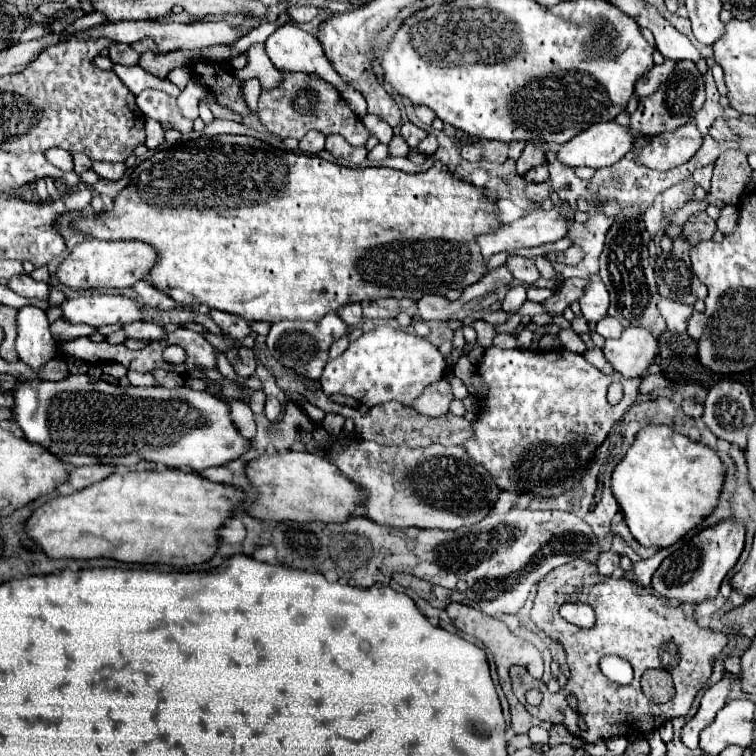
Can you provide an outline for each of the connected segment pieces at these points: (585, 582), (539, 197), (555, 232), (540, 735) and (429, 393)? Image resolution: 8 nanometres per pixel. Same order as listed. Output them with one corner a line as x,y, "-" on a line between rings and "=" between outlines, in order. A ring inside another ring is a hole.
576,559
554,569
538,583
530,619
566,651
570,687
574,691
570,695
576,697
578,705
574,709
568,707
564,725
572,735
584,739
586,743
612,737
630,737
632,733
646,735
660,729
674,717
684,717
690,711
696,693
710,679
716,655
728,643
724,633
700,629
694,619
684,617
680,607
664,603
664,599
650,595
646,587
634,581
612,577
600,579
596,571
584,573
584,559
-
566,601
588,603
596,613
596,625
586,631
564,621
558,609
-
604,655
618,655
632,665
634,679
630,685
618,685
606,679
598,665
600,657
-
646,669
666,669
672,675
676,695
668,703
656,705
642,695
640,677
=
544,181
544,183
528,183
526,193
528,193
528,197
534,199
536,203
544,203
544,201
550,197
550,187
552,187
550,181
=
562,203
562,205
552,207
552,209
538,207
532,213
524,215
522,219
518,219
514,223
508,223
508,225
502,225
496,233
480,235
476,241
482,249
484,259
490,259
498,251
510,251
510,249
520,249
520,247
538,247
538,245
554,243
554,241
562,239
568,233
568,227
570,227
570,219
566,217
566,209
568,209
568,203
=
540,725
532,727
532,729
528,731
528,737
530,737
530,741
532,741
534,745
548,745
548,729
544,729
544,727
540,727
=
440,379
434,385
428,385
424,389
424,393
414,403
414,409
418,413
428,415
428,417
440,417
446,411
450,411
452,399
454,397
452,397
452,389
450,389
450,381
448,379

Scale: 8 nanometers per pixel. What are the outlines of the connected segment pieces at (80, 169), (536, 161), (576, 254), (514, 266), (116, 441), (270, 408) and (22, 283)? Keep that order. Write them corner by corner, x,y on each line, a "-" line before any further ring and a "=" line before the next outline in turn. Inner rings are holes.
74,153
72,157
74,157
74,171
76,171
78,175
82,175
84,171
88,171
88,169
92,167
92,161
90,161
84,153
=
526,143
520,159
516,161
516,173
518,175
524,175
528,169
538,167
538,165
546,165
544,151
536,143
=
572,245
566,251
556,253
556,261
564,265
578,265
582,259
584,259
584,251
578,245
=
508,257
506,261
510,273
514,275
514,279
518,279
520,283
526,285
534,285
540,279
540,273
534,265
534,259
526,259
526,257
=
68,375
62,381
30,379
14,391
14,421
24,431
24,437
32,443
46,447
64,463
82,467
106,463
114,467
128,467
142,459
162,463
166,467
190,467
192,471
204,471
210,467
226,465
238,459
250,449
250,439
242,437
234,427
230,409
224,399
208,393
194,391
190,387
126,387
110,385
106,381
94,381
88,375
=
268,397
266,399
266,417
270,421
278,421
280,415
282,415
282,403
276,397
=
18,275
18,277
12,277
8,281
8,287
22,295
22,297
36,297
36,299
48,299
50,295
50,289
46,283
40,283
40,281
34,281
30,275

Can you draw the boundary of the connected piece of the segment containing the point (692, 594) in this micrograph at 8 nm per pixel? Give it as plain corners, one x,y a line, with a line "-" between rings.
736,519
708,527
690,537
690,541
680,543
680,547
660,563
652,575
652,589
656,595
664,599
676,599
678,603
702,603
706,599
714,599
718,595
722,579
736,565
742,549
744,525
740,525

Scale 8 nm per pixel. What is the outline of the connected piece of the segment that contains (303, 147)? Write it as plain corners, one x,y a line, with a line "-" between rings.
310,131
300,139
300,151
308,153
308,155
316,155
318,151
324,149
324,135
320,131

